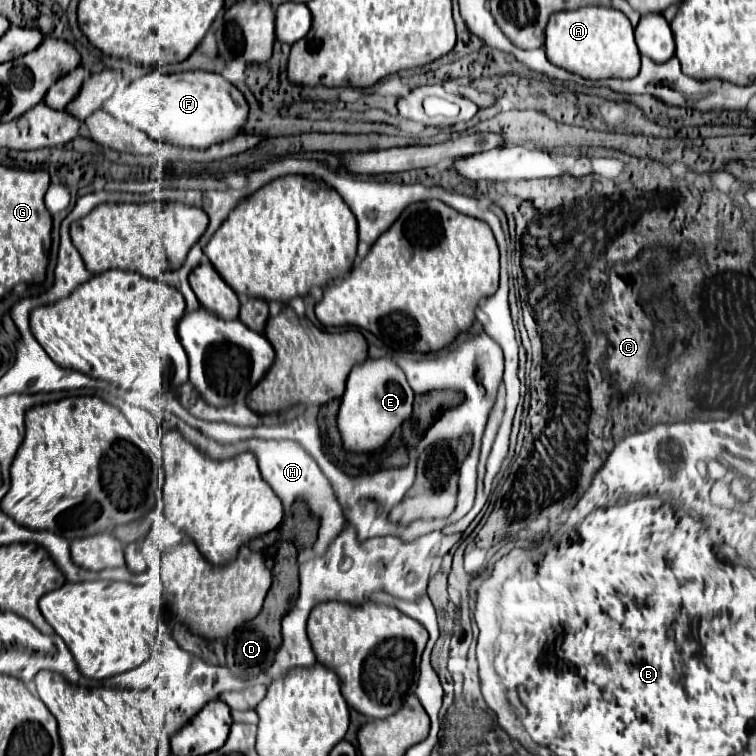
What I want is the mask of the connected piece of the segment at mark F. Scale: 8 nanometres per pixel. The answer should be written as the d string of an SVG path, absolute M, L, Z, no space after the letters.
M204 70L178 74L150 72L130 82L124 92L116 92L102 108L158 142L186 148L208 148L220 140L228 140L238 134L248 118L248 104L242 92L228 84L220 74Z

